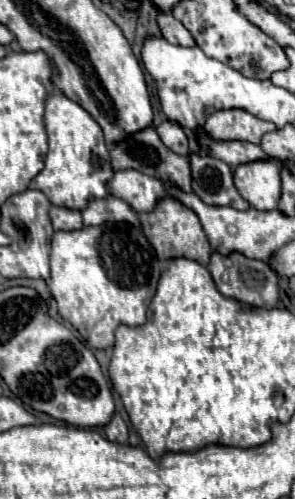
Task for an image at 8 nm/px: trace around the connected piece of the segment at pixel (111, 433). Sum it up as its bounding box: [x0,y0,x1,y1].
[104,415,128,445]

